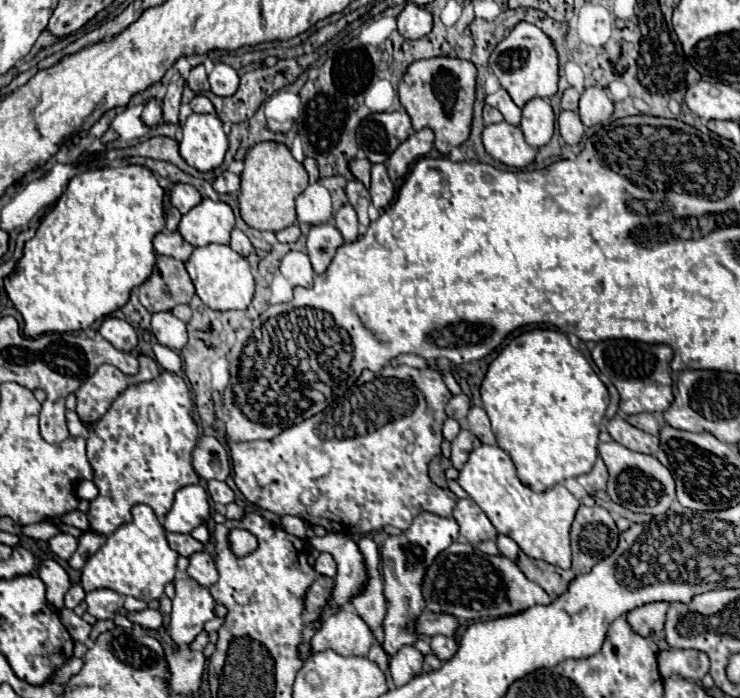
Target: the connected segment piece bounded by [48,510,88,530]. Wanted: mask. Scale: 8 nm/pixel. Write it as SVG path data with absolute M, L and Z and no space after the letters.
M68 512L66 516L60 516L60 518L54 518L54 520L48 520L50 524L70 524L70 526L76 526L80 530L86 530L88 528L88 520L86 520L86 514L84 512Z

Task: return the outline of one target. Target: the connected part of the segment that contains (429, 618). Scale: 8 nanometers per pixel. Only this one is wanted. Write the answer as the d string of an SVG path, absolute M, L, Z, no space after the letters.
M424 610L416 622L416 630L418 634L422 636L436 636L436 634L442 634L442 636L454 636L456 630L458 630L460 622L450 616L450 614L436 614L436 612L430 612L430 610Z

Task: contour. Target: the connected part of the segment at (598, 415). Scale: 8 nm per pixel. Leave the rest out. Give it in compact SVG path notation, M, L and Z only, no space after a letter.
M530 330L530 332L524 332L520 336L516 336L500 354L498 358L490 364L488 368L488 374L480 386L480 394L482 394L482 404L484 404L484 410L492 422L492 432L498 440L498 446L502 450L506 450L518 470L518 478L524 486L532 488L534 492L544 492L548 488L552 488L554 484L560 484L568 478L576 478L580 474L588 474L598 458L598 434L600 434L600 426L602 426L602 420L604 420L604 414L606 414L606 408L608 408L608 390L606 386L602 384L602 380L596 376L596 372L592 370L592 366L588 364L588 360L584 358L584 354L580 350L576 350L574 346L570 346L568 342L568 336L564 332L558 332L558 330Z

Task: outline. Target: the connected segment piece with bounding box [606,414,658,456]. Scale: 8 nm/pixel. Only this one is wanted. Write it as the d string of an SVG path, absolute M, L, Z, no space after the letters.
M616 414L614 418L606 420L606 430L618 444L626 446L628 450L652 454L652 456L656 456L658 452L658 438L640 428L634 428L624 420L622 414Z

